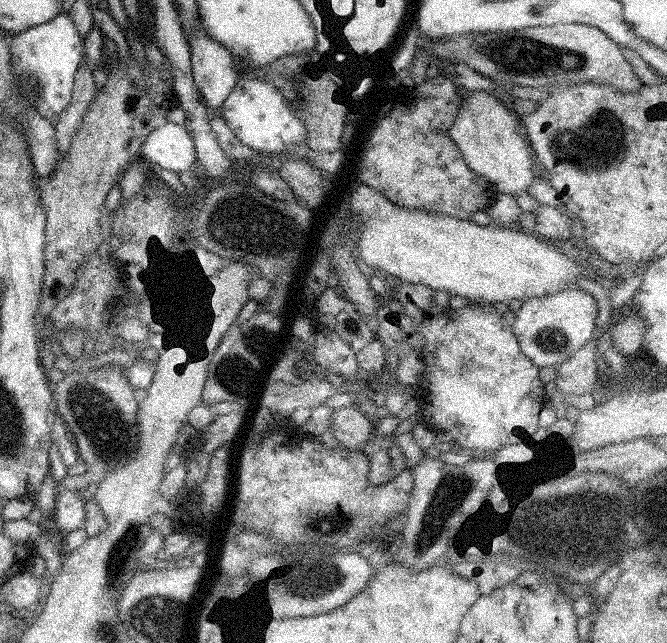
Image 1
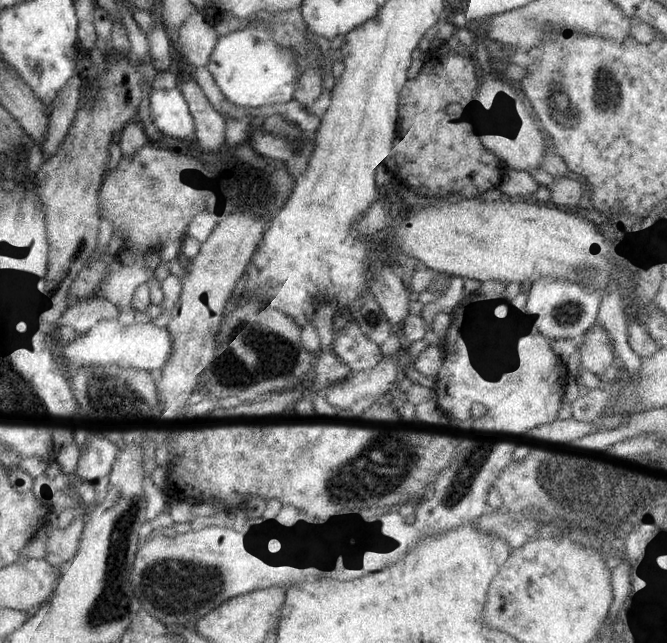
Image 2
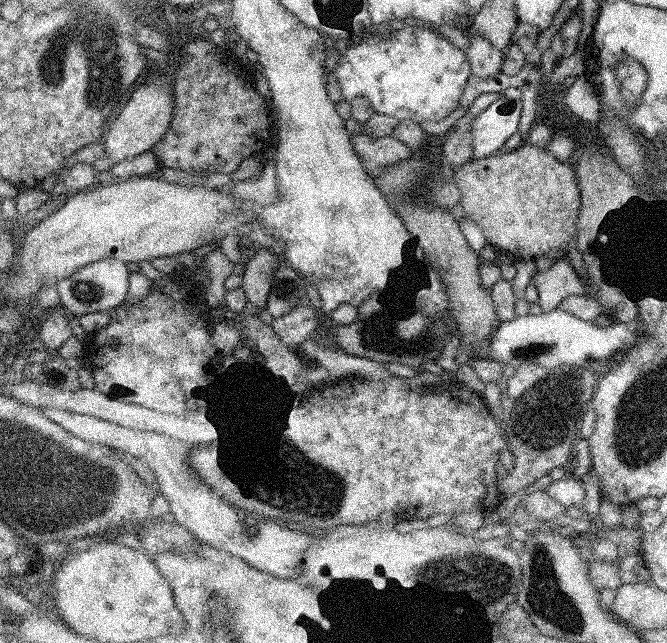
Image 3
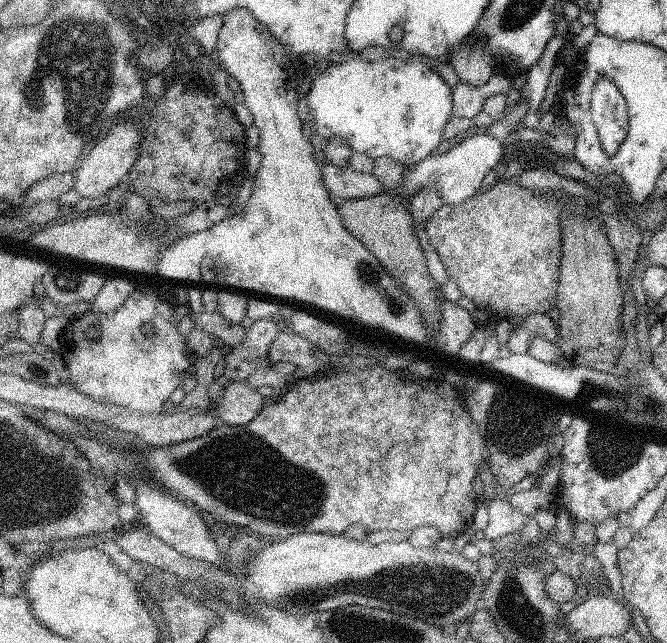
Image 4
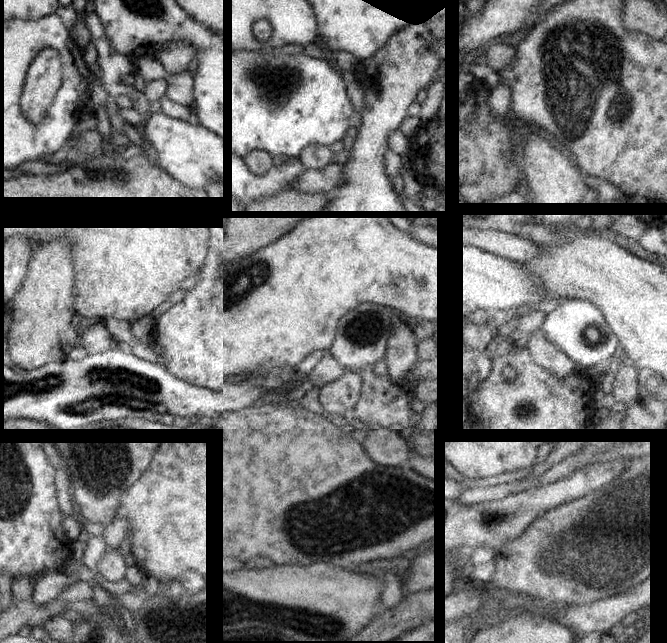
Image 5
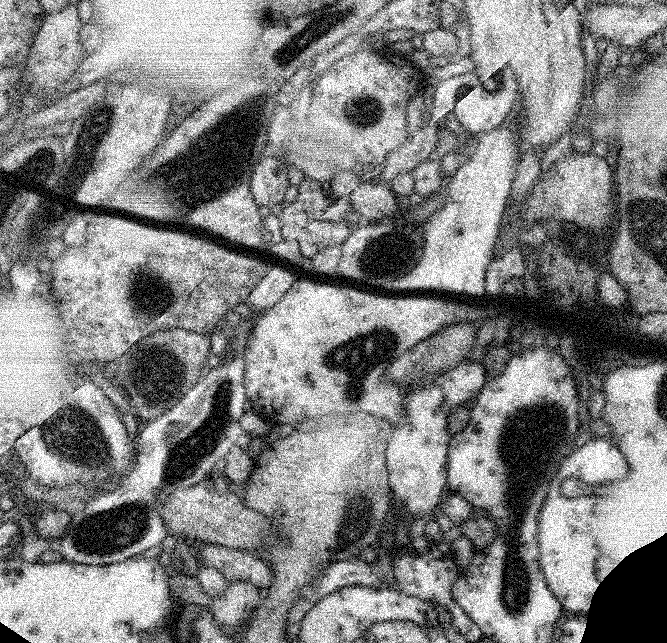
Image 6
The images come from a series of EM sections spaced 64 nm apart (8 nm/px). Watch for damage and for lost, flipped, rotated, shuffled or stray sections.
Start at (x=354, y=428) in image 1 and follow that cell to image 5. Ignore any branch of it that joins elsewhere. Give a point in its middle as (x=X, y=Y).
(x=384, y=447)

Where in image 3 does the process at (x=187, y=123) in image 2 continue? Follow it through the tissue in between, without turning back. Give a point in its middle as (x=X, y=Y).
(x=502, y=121)

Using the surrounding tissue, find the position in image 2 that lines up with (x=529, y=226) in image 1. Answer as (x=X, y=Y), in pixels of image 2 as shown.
(x=537, y=196)

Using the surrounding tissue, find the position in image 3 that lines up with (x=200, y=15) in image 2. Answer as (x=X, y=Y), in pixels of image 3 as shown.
(x=474, y=23)

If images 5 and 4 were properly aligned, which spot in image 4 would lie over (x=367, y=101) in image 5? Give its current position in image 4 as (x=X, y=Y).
(x=287, y=95)

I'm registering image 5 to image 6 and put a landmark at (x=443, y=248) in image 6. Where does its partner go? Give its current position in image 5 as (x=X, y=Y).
(x=403, y=285)

